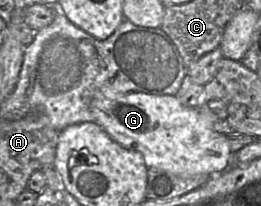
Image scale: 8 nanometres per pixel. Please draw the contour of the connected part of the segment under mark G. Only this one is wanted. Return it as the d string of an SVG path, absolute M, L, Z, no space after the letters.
M131 92L115 98L93 99L91 112L94 122L107 134L125 148L142 154L148 169L166 171L181 177L192 177L200 174L223 173L232 166L232 154L228 136L218 132L210 120L198 108L182 105L175 95L151 95L142 92Z

